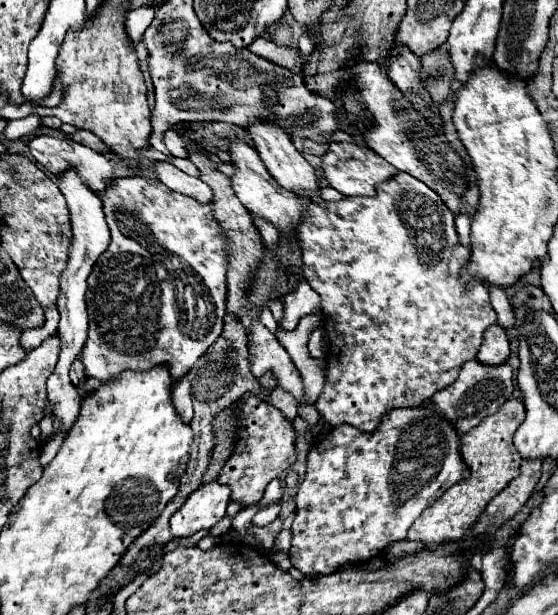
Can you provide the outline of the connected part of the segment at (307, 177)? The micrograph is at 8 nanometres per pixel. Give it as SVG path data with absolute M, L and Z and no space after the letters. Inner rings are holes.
M256 120L248 126L248 132L254 138L254 148L260 154L266 170L272 174L272 178L286 190L300 194L304 198L308 198L312 204L324 206L324 200L320 196L320 188L318 188L318 180L316 180L316 170L310 166L310 162L294 148L292 140L288 138L288 134L284 134L282 128L276 128L272 124L256 124Z

